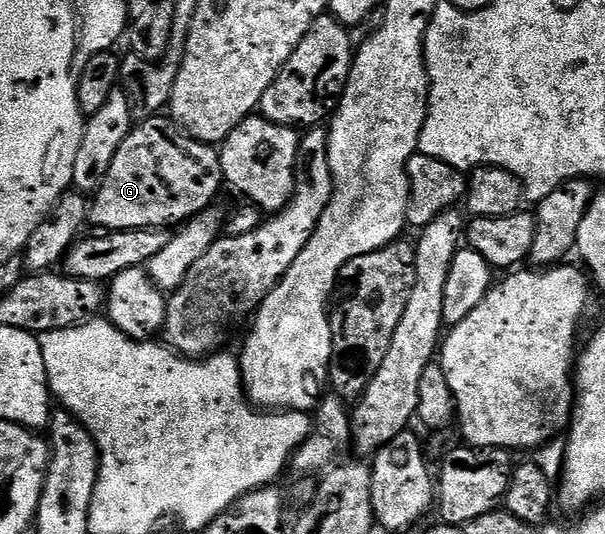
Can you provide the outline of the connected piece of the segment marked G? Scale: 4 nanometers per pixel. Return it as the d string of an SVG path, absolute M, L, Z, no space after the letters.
M168 115L150 116L148 120L140 121L127 138L123 138L101 185L92 193L88 223L97 227L94 229L106 233L140 228L169 230L204 212L216 201L213 199L220 194L221 188L223 189L223 177L220 151L214 145L194 140Z

